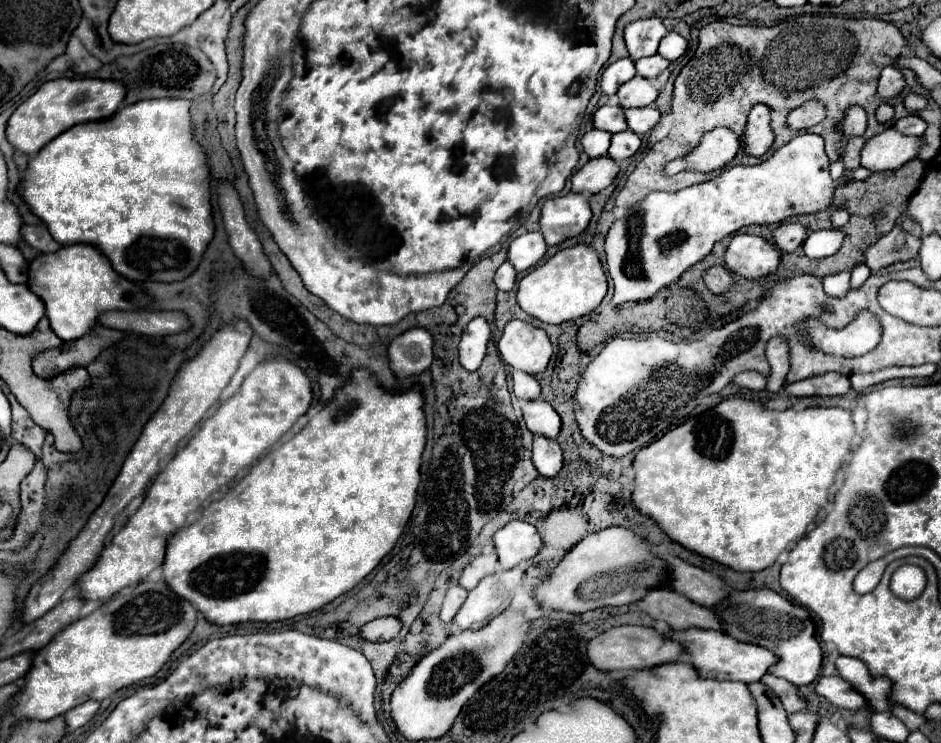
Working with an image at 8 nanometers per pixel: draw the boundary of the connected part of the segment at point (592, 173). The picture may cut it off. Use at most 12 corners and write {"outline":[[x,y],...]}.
{"outline":[[593,158],[571,178],[573,192],[599,194],[617,176],[611,158]]}

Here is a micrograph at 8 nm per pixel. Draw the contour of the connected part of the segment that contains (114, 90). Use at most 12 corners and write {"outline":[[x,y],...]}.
{"outline":[[45,82],[7,120],[9,144],[35,156],[75,124],[103,120],[123,84]]}

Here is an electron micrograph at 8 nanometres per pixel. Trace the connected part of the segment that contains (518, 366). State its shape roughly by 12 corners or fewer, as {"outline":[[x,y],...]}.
{"outline":[[507,322],[497,348],[515,370],[543,372],[553,354],[545,330]]}

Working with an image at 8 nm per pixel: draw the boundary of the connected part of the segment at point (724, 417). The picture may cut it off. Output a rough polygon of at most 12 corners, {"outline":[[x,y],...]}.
{"outline":[[727,398],[637,452],[633,504],[763,570],[817,520],[851,410]]}

